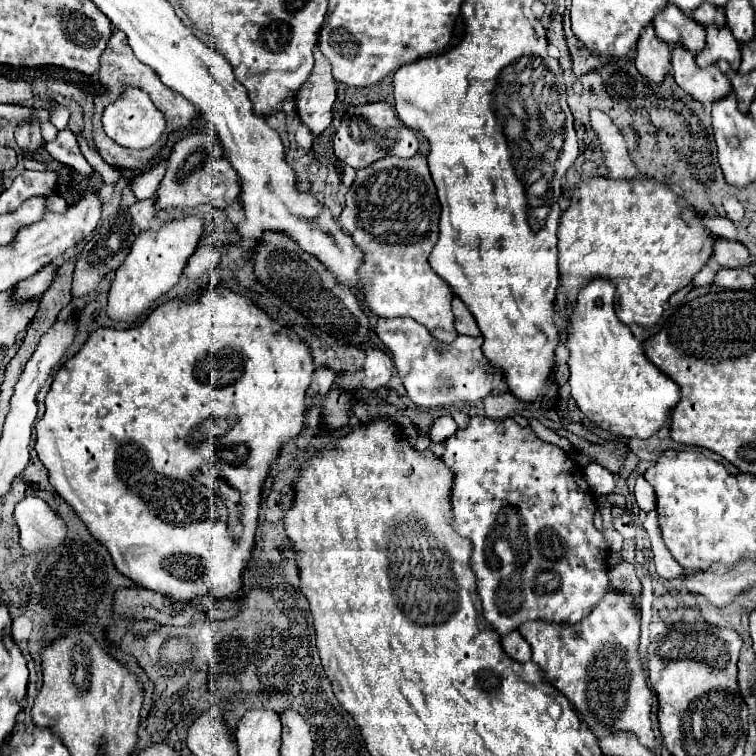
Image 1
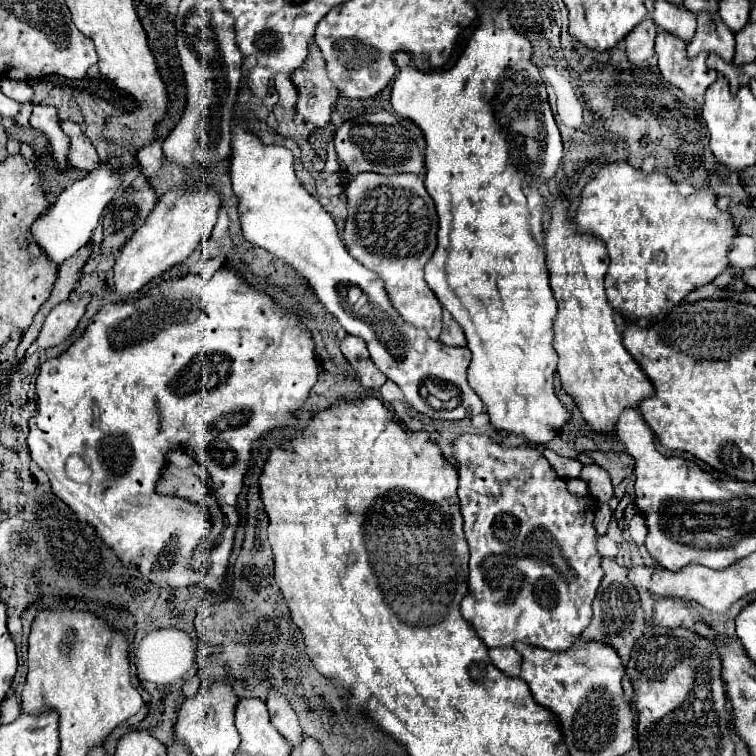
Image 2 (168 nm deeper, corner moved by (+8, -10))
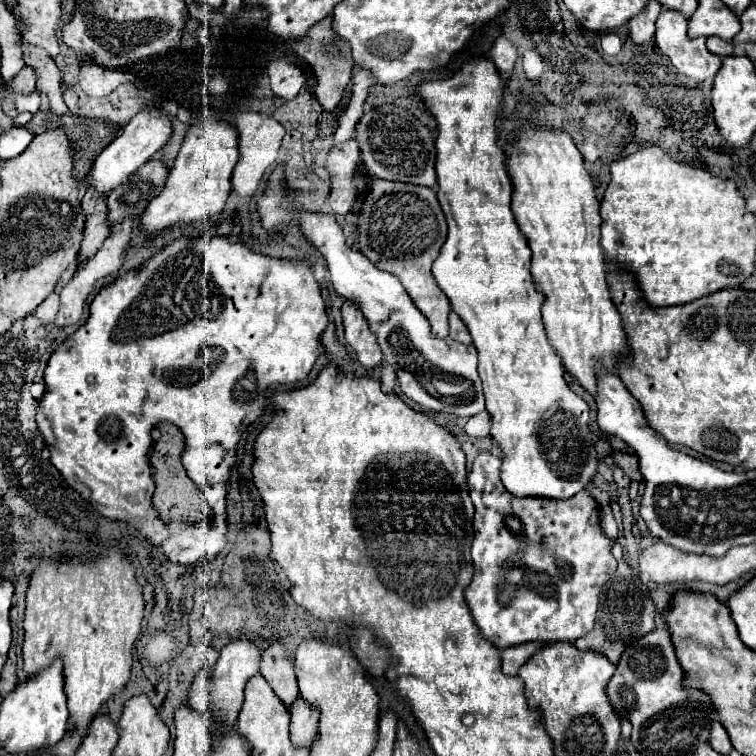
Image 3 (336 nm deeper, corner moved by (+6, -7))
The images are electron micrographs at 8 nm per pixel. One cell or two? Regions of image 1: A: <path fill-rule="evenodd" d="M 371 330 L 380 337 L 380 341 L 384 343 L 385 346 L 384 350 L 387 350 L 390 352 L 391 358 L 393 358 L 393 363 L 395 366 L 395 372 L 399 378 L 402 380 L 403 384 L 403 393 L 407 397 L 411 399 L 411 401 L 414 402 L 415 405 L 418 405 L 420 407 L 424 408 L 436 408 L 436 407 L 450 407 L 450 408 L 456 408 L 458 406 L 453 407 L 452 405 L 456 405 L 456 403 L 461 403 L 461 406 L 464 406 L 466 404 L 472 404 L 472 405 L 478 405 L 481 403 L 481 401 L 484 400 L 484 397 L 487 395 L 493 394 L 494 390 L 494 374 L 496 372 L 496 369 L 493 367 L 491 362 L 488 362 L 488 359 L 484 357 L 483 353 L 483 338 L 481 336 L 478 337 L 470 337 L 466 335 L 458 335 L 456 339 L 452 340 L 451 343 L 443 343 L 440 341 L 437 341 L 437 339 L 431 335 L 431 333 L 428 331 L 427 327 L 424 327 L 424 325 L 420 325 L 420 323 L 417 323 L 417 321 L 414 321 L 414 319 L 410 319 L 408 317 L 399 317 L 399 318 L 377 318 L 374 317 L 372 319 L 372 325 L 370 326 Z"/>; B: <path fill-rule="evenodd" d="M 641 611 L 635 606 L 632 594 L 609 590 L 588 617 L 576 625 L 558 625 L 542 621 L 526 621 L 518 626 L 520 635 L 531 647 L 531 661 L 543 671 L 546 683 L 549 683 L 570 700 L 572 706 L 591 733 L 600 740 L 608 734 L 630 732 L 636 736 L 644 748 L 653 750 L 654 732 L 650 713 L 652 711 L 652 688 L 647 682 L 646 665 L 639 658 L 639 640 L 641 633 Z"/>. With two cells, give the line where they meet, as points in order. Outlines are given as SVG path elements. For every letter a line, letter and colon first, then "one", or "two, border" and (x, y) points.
A: one
B: one

